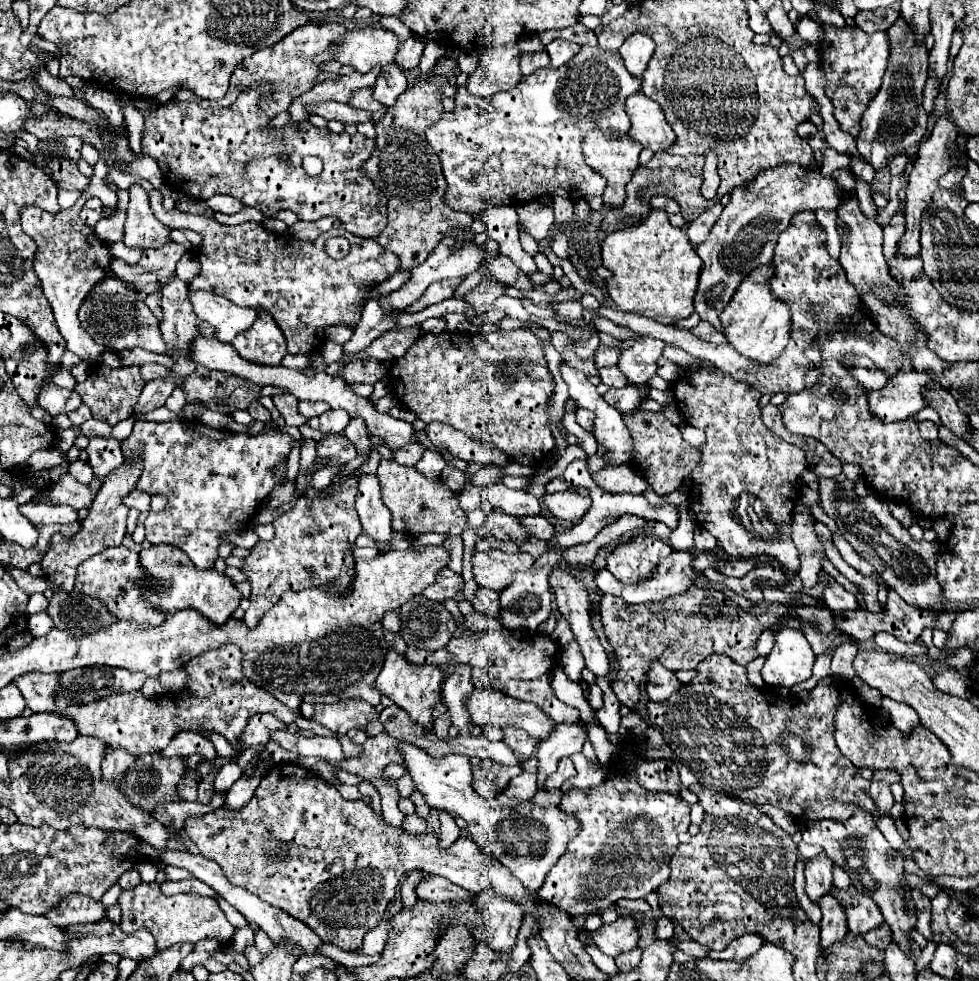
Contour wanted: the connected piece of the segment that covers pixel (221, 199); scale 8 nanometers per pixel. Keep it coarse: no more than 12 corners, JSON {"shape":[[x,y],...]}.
{"shape":[[216,195],[206,207],[222,213],[236,213],[244,205],[228,195]]}

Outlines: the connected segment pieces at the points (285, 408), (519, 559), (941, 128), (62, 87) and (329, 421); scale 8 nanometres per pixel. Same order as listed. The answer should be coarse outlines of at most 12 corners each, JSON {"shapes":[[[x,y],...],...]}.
{"shapes":[[[290,393],[272,397],[286,425],[306,423],[298,415],[298,399]],[[476,551],[472,575],[480,587],[502,591],[530,553]],[[940,115],[906,189],[902,257],[920,255],[920,217],[948,173],[958,129]],[[38,73],[38,85],[54,95],[74,99],[74,89],[64,77]],[[328,409],[318,417],[318,429],[340,433],[350,417],[344,409]]]}

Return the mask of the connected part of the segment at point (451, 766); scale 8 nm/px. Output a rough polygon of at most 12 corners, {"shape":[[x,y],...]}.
{"shape":[[398,751],[414,789],[532,891],[580,821],[560,805],[502,807],[464,755]]}

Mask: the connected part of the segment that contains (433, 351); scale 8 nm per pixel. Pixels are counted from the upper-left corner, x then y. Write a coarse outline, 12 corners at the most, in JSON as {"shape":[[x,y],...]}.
{"shape":[[532,323],[426,333],[402,407],[512,461],[550,455],[554,377]]}

